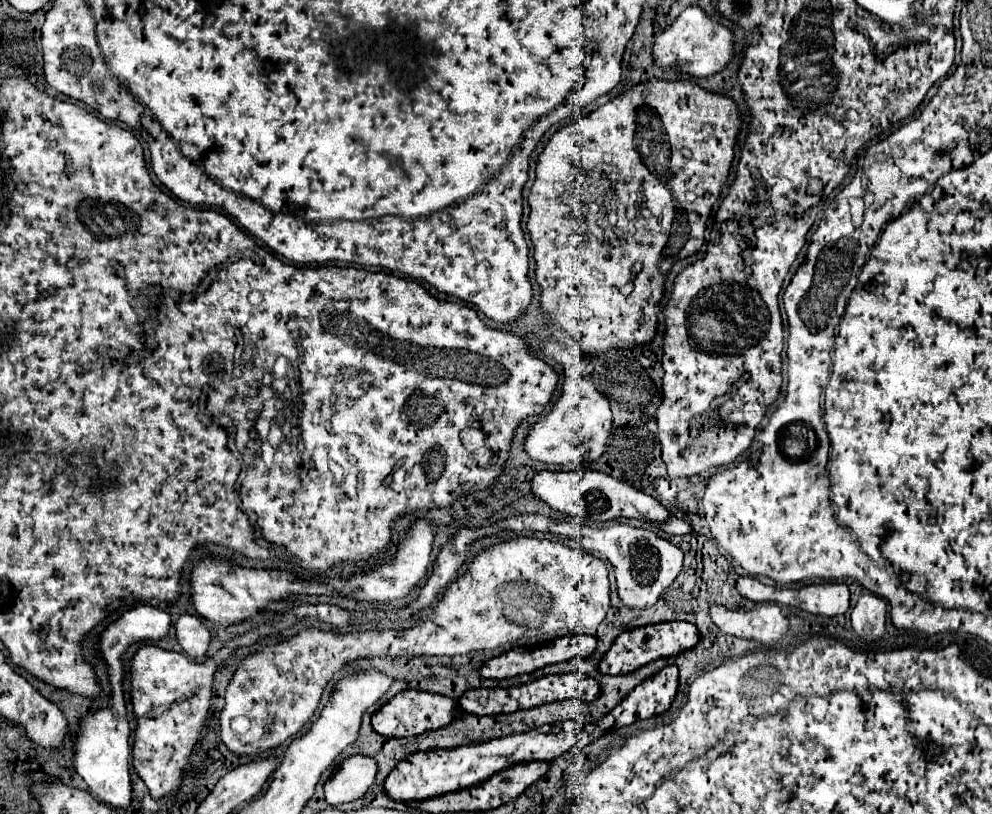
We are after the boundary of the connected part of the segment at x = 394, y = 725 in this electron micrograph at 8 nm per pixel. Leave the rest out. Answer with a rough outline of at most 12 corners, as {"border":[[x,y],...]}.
{"border":[[402,690],[378,712],[382,736],[422,734],[460,718],[448,696]]}

